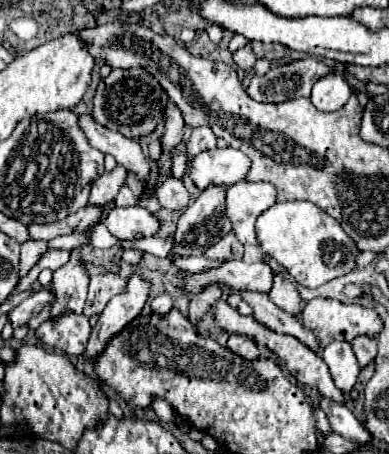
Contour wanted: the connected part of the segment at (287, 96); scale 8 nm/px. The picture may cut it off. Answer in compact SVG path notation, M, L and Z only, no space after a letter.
M313 58L297 60L271 68L265 76L253 76L247 94L257 102L287 102L299 96L309 96L313 84L329 72L331 68L325 62Z

